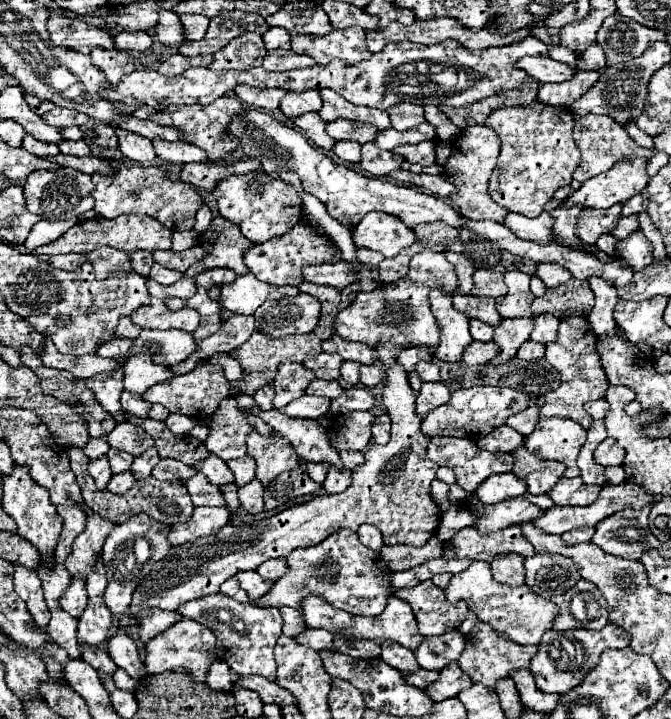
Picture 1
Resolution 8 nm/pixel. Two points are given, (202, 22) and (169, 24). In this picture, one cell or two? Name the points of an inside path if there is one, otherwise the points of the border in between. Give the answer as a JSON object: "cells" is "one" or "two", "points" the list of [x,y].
{"cells":"two","points":[[180,17],[186,41]]}

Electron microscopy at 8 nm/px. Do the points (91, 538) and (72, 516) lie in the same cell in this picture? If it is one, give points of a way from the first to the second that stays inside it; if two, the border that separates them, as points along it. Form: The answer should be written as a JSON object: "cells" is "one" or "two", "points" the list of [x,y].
{"cells":"two","points":[[64,565],[70,551],[72,551],[73,542],[79,534],[85,531],[87,515]]}

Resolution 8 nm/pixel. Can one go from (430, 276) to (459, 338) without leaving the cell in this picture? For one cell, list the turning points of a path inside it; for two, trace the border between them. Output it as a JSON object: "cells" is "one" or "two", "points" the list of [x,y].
{"cells":"two","points":[[434,351],[434,347],[437,347],[440,342],[440,328],[431,310],[429,296],[435,288],[439,288],[446,295],[452,295]]}

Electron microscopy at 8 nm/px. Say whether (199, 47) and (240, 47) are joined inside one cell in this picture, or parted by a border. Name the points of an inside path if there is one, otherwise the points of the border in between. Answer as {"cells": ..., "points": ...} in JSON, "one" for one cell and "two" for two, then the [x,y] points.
{"cells":"two","points":[[212,55],[221,50],[221,48],[224,48],[231,40],[238,38],[241,34],[245,34],[245,32],[258,32],[262,35]]}

